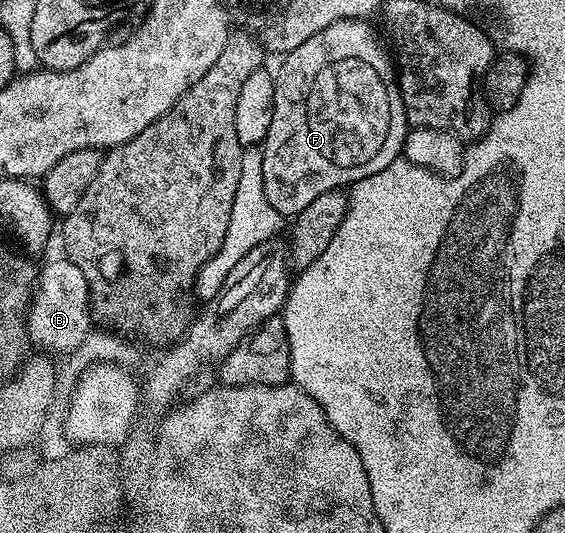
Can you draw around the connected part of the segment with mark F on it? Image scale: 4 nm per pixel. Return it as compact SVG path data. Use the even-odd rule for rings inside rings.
M367 19L334 22L330 26L326 26L324 30L318 30L318 34L306 38L306 42L302 42L302 46L298 46L298 50L287 53L281 59L284 61L280 64L280 73L277 71L274 76L276 81L274 86L274 118L270 118L270 130L266 130L266 138L260 148L262 182L266 190L266 202L270 202L270 206L274 206L274 210L278 210L281 217L295 218L302 210L306 210L306 206L310 206L310 202L314 202L314 198L318 198L318 194L347 189L362 178L366 178L370 174L378 174L378 170L386 170L386 166L390 166L394 161L401 159L404 139L408 137L410 125L404 113L398 73L394 67L393 57L386 51L378 32L378 37L376 37L375 30L368 23Z

